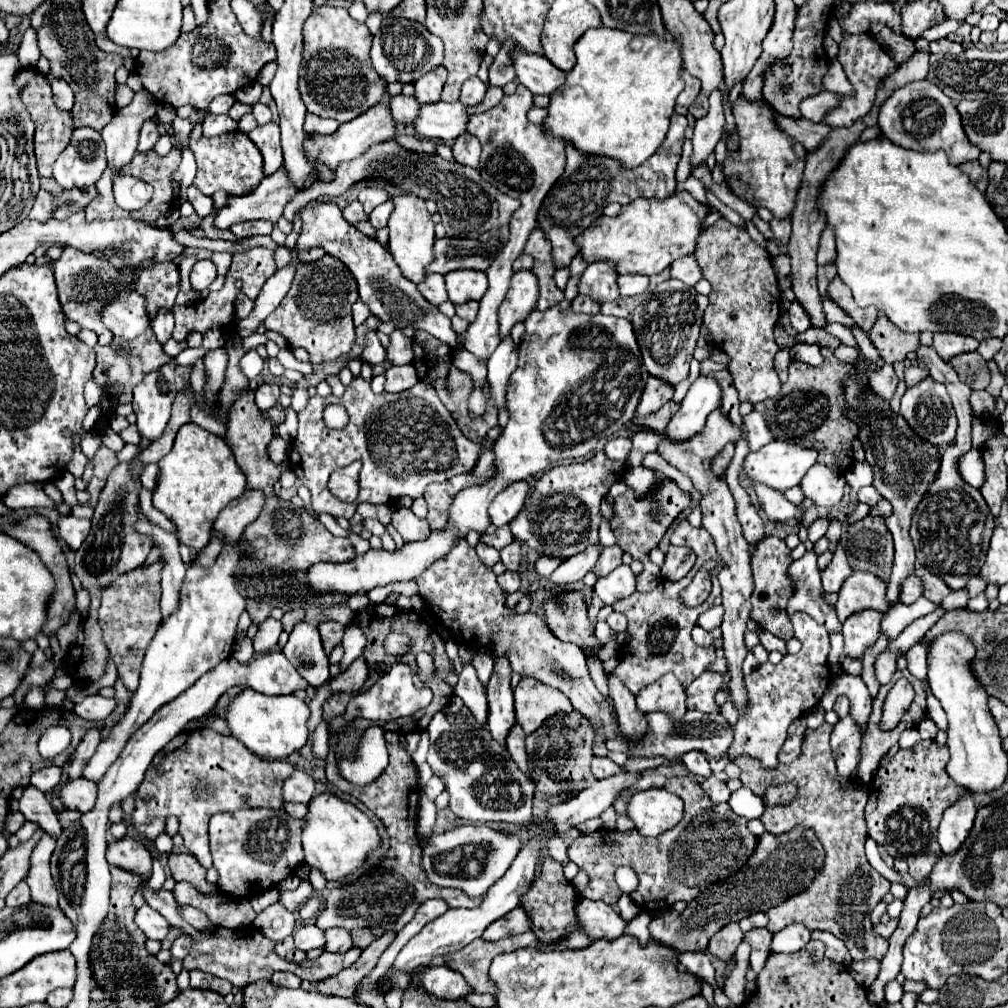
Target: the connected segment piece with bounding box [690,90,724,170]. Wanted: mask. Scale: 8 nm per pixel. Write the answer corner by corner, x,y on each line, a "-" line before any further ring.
716,90
710,96
710,112
696,120
696,130
692,136
692,156
690,156
690,166
692,170
698,168
700,164
706,162
706,158
714,152
718,140
722,138
724,130
724,108
722,108
722,94

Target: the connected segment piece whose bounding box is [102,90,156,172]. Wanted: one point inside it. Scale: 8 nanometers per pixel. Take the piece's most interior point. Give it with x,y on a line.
121,136

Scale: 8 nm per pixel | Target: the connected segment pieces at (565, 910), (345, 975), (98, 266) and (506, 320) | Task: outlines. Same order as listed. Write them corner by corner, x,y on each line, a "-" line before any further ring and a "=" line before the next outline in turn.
544,858
538,878
534,878
530,890
520,898
522,908
526,910
526,914
530,914
532,932
536,934
542,948
554,946
568,934
578,932
578,918
574,918
574,902
578,902
578,892
572,882
564,878
562,864
552,858
=
386,932
384,936
380,936
378,940
374,940
366,950
362,950
360,958
350,968
342,970
336,976
330,976
326,980
320,980
316,984
316,990
322,992
322,994
328,994
328,996
344,996
344,998
350,998
354,994
354,990
356,990
356,984
376,966
378,958
390,946
390,942
394,940
394,936
396,934
=
66,246
62,250
62,256
52,264
56,286
58,286
58,298
62,304
62,312
68,320
78,322
82,328
94,330
98,334
100,344
110,344
112,336
110,330
100,322
100,310
118,294
118,270
110,262
102,262
96,256
84,254
80,250
74,250
=
530,270
516,272
510,282
510,290
498,310
500,322
500,340
504,340
514,324
524,322
528,314
536,308
538,300
538,278

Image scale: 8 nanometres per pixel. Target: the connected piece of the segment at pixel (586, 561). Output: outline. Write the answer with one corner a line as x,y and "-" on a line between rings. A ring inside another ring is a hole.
590,546
586,548
582,554
576,554
568,560
564,560
552,574
550,574
550,582
554,586
564,586
564,584
572,584
584,578
584,574
590,572
590,568
596,564
600,554
598,546

